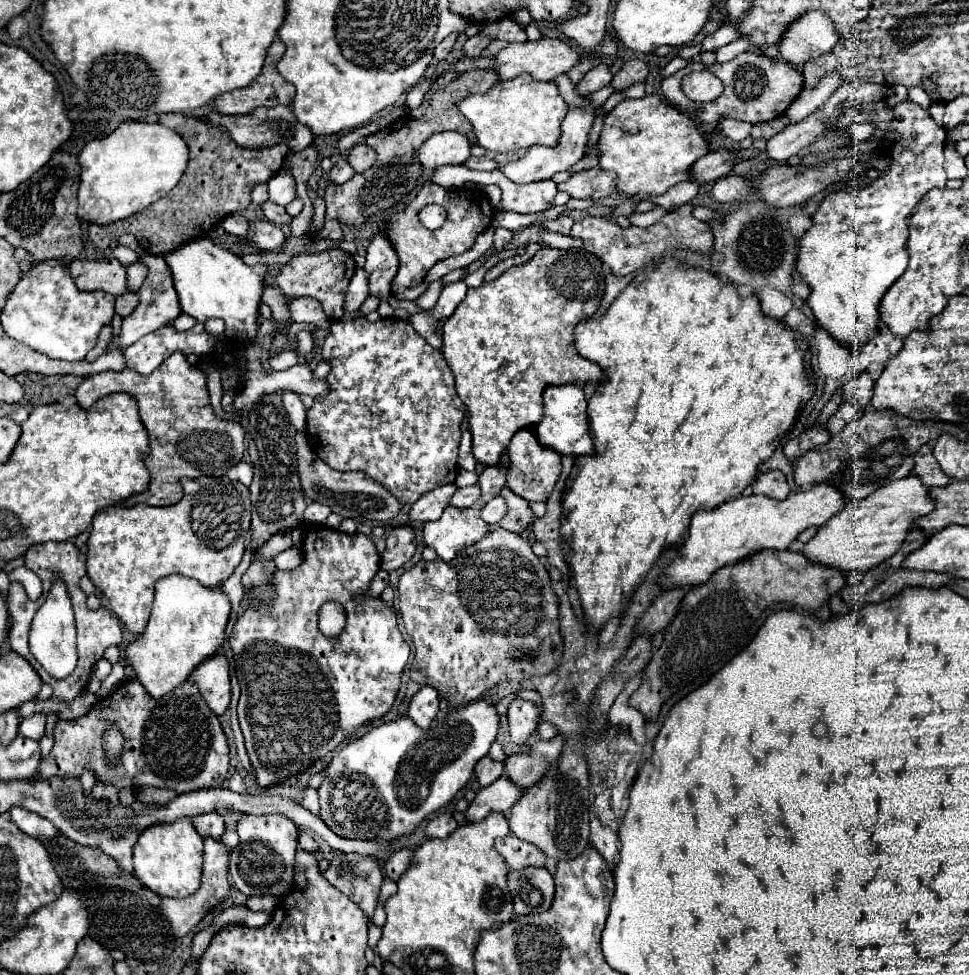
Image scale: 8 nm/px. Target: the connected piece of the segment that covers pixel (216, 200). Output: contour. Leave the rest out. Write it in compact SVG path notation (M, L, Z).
M182 113L160 115L160 123L174 129L190 147L190 163L180 183L160 201L146 207L144 211L130 215L112 225L90 225L88 239L98 249L106 249L122 233L132 233L142 249L150 255L166 255L178 249L186 241L204 237L224 217L240 213L250 205L252 187L266 183L274 173L280 171L286 159L286 145L274 145L266 149L244 149L236 145L224 127L212 127L202 117L188 117Z

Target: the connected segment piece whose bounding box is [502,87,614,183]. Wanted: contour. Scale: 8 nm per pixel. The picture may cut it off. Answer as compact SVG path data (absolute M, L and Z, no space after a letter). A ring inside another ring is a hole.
M602 87L590 95L586 95L584 99L588 101L588 105L582 107L570 107L566 119L562 121L562 137L560 137L560 145L558 147L542 147L542 145L534 145L528 149L528 153L524 157L520 157L514 163L508 163L502 167L502 173L506 173L506 177L514 183L532 183L532 181L542 181L542 179L550 179L554 173L558 171L566 171L570 165L578 163L584 157L584 147L588 143L588 133L592 129L594 117L596 117L596 109L612 95L614 91L610 87Z

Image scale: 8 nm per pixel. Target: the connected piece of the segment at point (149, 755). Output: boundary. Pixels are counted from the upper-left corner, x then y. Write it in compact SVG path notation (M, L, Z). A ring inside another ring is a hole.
M126 681L122 683L116 691L112 691L106 699L100 699L92 711L76 721L58 721L54 729L54 747L50 755L42 761L40 765L40 775L42 777L54 777L62 773L70 773L74 777L80 777L84 767L96 769L98 781L100 783L110 783L116 789L130 787L130 789L140 789L140 787L162 787L162 789L172 789L176 793L190 793L206 787L222 787L224 781L228 779L230 771L230 751L226 743L226 735L220 727L218 717L210 711L206 705L204 697L200 695L198 687L190 681L182 683L162 699L152 699L146 689L138 681ZM110 727L118 727L124 743L120 751L118 763L106 763L106 751L104 749L104 733Z

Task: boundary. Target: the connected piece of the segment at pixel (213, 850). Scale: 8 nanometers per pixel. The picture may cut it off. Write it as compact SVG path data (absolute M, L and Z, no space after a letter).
M204 839L204 871L202 871L202 885L196 893L192 893L190 897L184 899L170 899L170 897L162 897L162 911L166 913L166 919L170 921L170 927L174 929L176 937L184 937L188 933L192 933L198 923L216 907L220 907L230 893L230 881L228 881L228 847L222 841L216 839Z

